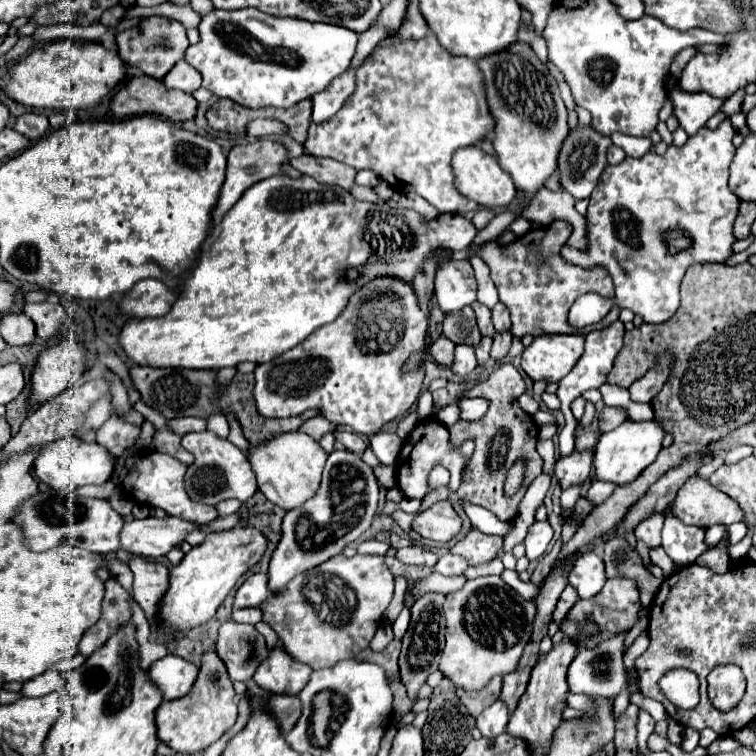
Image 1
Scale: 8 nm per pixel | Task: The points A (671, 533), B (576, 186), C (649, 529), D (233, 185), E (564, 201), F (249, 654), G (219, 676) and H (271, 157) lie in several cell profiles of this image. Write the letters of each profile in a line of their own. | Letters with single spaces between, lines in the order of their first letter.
A
B
C
D H
E
F
G

